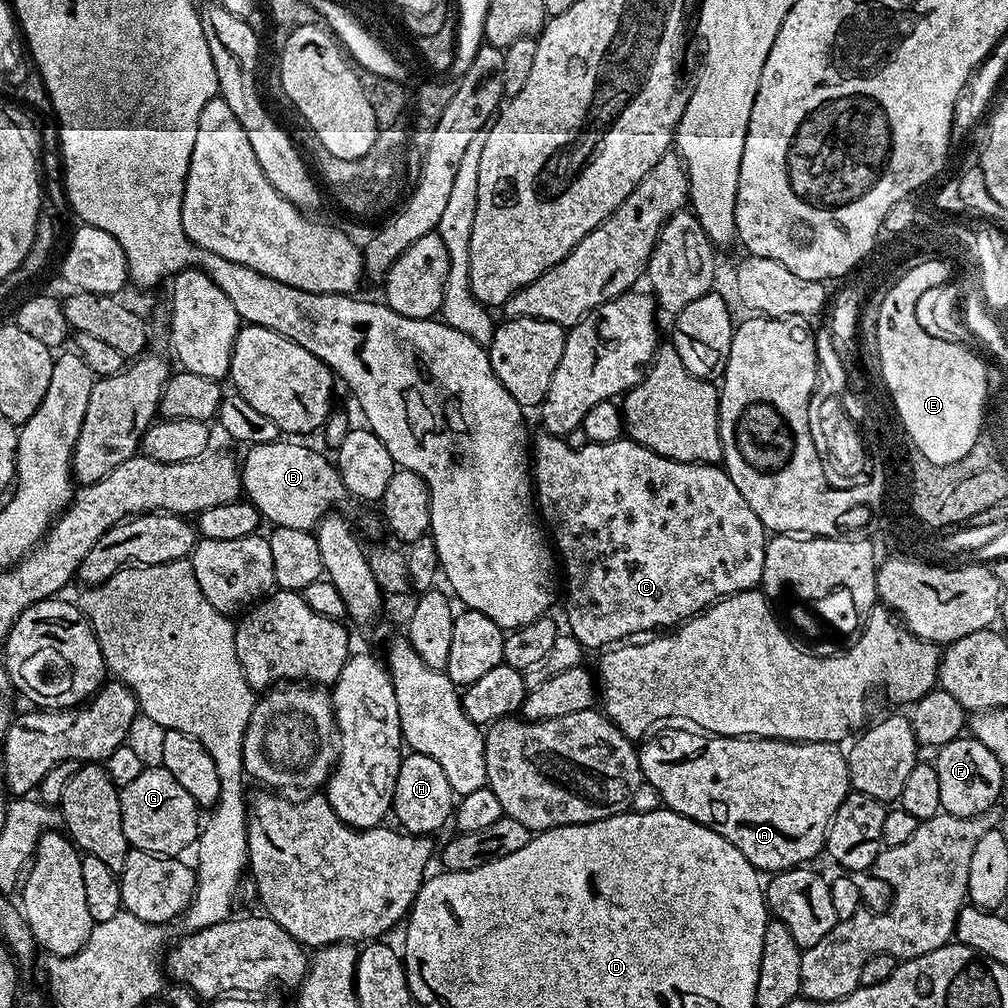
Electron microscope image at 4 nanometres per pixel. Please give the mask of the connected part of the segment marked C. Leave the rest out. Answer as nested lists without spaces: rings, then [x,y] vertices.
[[[540,434],[540,437],[538,437],[538,438],[537,438],[537,440],[536,440],[536,437],[535,437],[535,440],[534,440],[534,447],[533,447],[533,448],[532,448],[532,449],[531,449],[531,452],[530,452],[530,464],[531,464],[531,467],[532,467],[532,468],[533,468],[533,469],[534,469],[534,499],[535,499],[535,501],[536,501],[536,503],[537,503],[537,505],[538,505],[538,512],[539,512],[539,515],[540,515],[540,516],[541,516],[541,517],[542,517],[542,520],[543,520],[543,523],[544,523],[544,524],[545,524],[545,525],[546,525],[546,528],[547,528],[547,531],[548,531],[548,532],[549,532],[549,533],[550,533],[550,536],[551,536],[551,539],[552,539],[552,540],[553,540],[553,541],[554,541],[554,548],[555,548],[555,551],[556,551],[556,552],[557,552],[557,553],[558,553],[558,556],[559,556],[559,559],[560,559],[560,560],[561,560],[561,561],[562,561],[562,572],[563,572],[563,575],[564,575],[564,572],[565,572],[565,574],[566,574],[566,575],[568,575],[568,628],[567,628],[567,631],[568,631],[568,632],[569,632],[569,633],[570,633],[570,635],[572,635],[572,637],[574,637],[574,638],[575,638],[575,639],[576,639],[576,640],[577,640],[577,642],[579,642],[579,643],[580,643],[580,647],[581,647],[581,649],[584,649],[584,650],[588,650],[588,648],[600,648],[600,649],[599,649],[599,650],[604,650],[604,649],[607,649],[607,648],[608,648],[608,647],[609,647],[609,646],[616,646],[616,645],[619,645],[619,644],[620,644],[620,643],[621,643],[621,642],[624,642],[624,641],[627,641],[627,640],[628,640],[628,639],[629,639],[629,638],[636,638],[636,637],[639,637],[639,636],[636,636],[636,635],[638,635],[638,634],[639,634],[639,632],[648,632],[648,633],[644,633],[644,634],[652,634],[652,633],[655,633],[655,632],[656,632],[656,631],[657,631],[657,630],[672,630],[672,629],[675,629],[675,628],[676,628],[676,627],[677,627],[677,626],[679,626],[679,625],[681,625],[681,624],[683,624],[683,623],[684,623],[684,621],[686,621],[686,620],[690,620],[690,619],[692,619],[692,617],[694,617],[694,616],[699,616],[699,615],[700,615],[700,613],[701,613],[701,612],[703,612],[703,611],[704,611],[704,609],[705,609],[705,608],[707,608],[707,607],[709,607],[709,606],[711,606],[711,605],[713,605],[713,604],[715,604],[715,603],[716,603],[716,601],[718,601],[718,600],[722,600],[722,599],[724,599],[724,597],[725,597],[725,596],[733,596],[733,595],[734,595],[734,593],[736,593],[736,592],[746,592],[746,591],[749,591],[749,590],[752,590],[752,589],[755,589],[755,588],[756,588],[756,587],[757,587],[757,585],[759,585],[759,584],[760,584],[760,579],[761,579],[761,578],[762,578],[762,570],[763,570],[763,569],[764,569],[764,545],[765,545],[765,543],[766,543],[766,529],[765,529],[765,526],[764,526],[764,523],[763,523],[763,522],[761,522],[761,520],[760,520],[760,519],[759,519],[759,518],[758,518],[758,514],[754,514],[754,510],[750,510],[750,505],[748,505],[748,503],[746,503],[746,498],[742,498],[742,494],[738,494],[738,486],[734,486],[734,482],[730,482],[730,478],[729,478],[729,477],[728,477],[728,474],[727,474],[727,472],[725,472],[725,471],[724,471],[724,469],[723,469],[723,467],[720,467],[720,466],[713,466],[713,465],[710,465],[710,464],[683,464],[683,463],[682,463],[682,462],[678,462],[678,461],[677,461],[677,460],[671,460],[671,459],[670,459],[670,458],[666,458],[666,457],[665,457],[665,456],[660,456],[660,455],[658,455],[658,453],[657,453],[657,452],[652,452],[652,451],[650,451],[650,450],[649,450],[649,449],[648,449],[648,448],[644,448],[644,447],[642,447],[642,446],[641,446],[641,445],[640,445],[640,444],[636,444],[636,443],[635,443],[635,442],[633,442],[633,440],[630,440],[630,439],[627,439],[627,438],[621,438],[621,439],[618,439],[618,440],[615,440],[615,441],[614,441],[614,442],[610,442],[610,443],[609,443],[609,444],[594,444],[594,443],[591,443],[591,442],[589,442],[589,444],[587,444],[587,445],[586,445],[586,446],[582,446],[582,450],[570,450],[570,446],[566,446],[566,442],[565,442],[565,441],[564,441],[564,439],[562,439],[562,438],[561,438],[561,437],[558,437],[558,436],[549,436],[549,435],[547,435],[547,434]]]

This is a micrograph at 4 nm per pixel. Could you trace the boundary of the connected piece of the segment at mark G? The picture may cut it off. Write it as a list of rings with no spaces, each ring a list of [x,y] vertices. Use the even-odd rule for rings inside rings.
[[[162,766],[155,767],[145,767],[144,772],[138,774],[134,782],[130,782],[130,786],[120,789],[122,830],[126,830],[126,838],[132,848],[140,848],[143,852],[155,852],[157,856],[176,858],[184,854],[180,852],[186,851],[187,848],[189,851],[195,845],[202,827],[202,812],[194,802],[194,798],[190,798],[190,794],[186,794],[184,787],[175,780],[174,774],[170,774],[170,770]]]

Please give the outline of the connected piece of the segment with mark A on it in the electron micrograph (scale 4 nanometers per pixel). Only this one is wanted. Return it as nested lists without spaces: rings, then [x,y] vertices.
[[[672,728],[653,740],[645,739],[639,745],[640,769],[647,784],[654,786],[660,795],[660,803],[663,807],[676,812],[679,816],[690,818],[726,838],[730,846],[734,846],[746,859],[761,873],[775,874],[784,872],[788,868],[798,868],[812,862],[816,855],[823,853],[828,839],[828,827],[842,802],[848,797],[850,785],[848,783],[848,758],[845,749],[839,743],[831,740],[819,740],[818,742],[798,742],[797,740],[764,740],[761,736],[714,736],[703,730],[689,730],[684,728]]]

